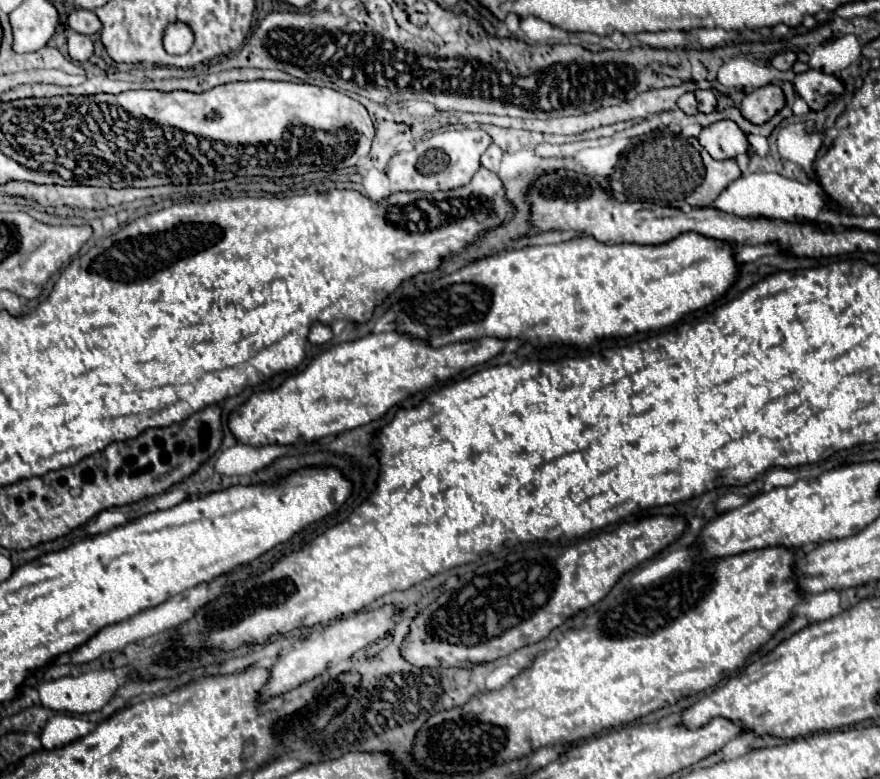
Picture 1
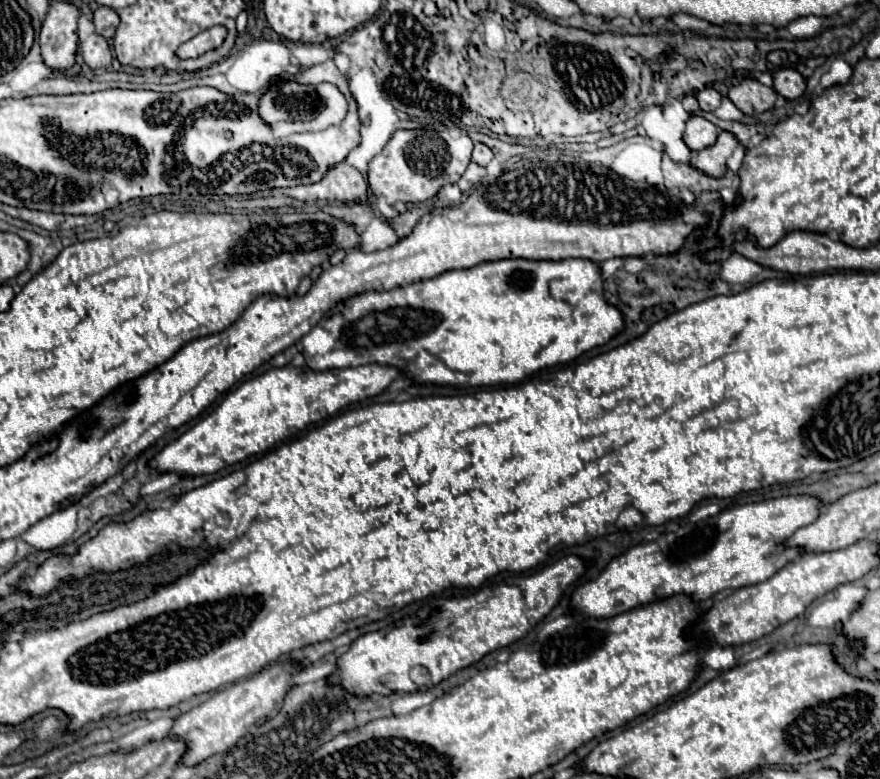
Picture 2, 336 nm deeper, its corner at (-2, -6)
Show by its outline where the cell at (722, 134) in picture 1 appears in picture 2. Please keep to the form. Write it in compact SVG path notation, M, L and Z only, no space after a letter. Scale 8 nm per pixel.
M690 115L690 119L686 121L686 131L682 139L692 151L704 149L706 145L714 145L716 137L718 137L718 129L714 123L710 123L700 115Z

